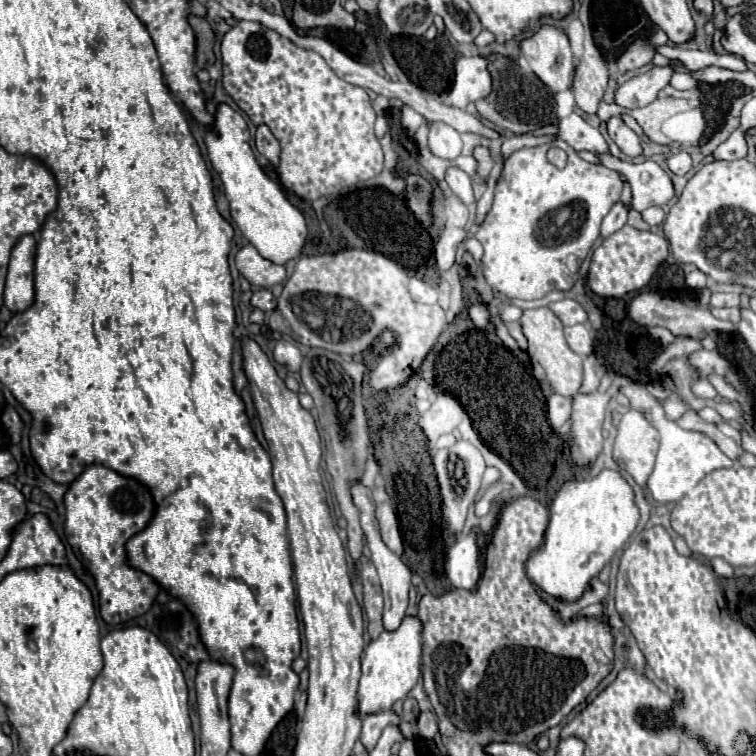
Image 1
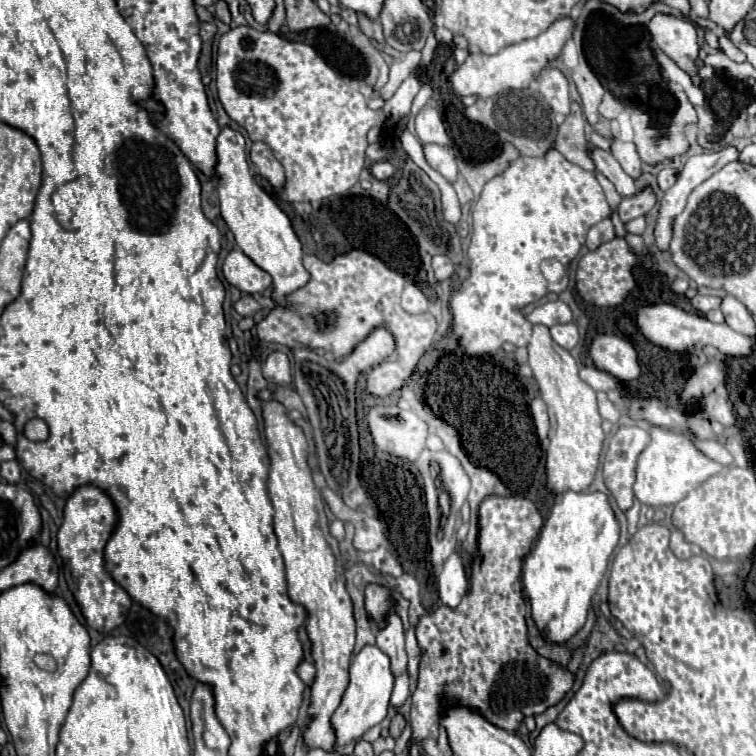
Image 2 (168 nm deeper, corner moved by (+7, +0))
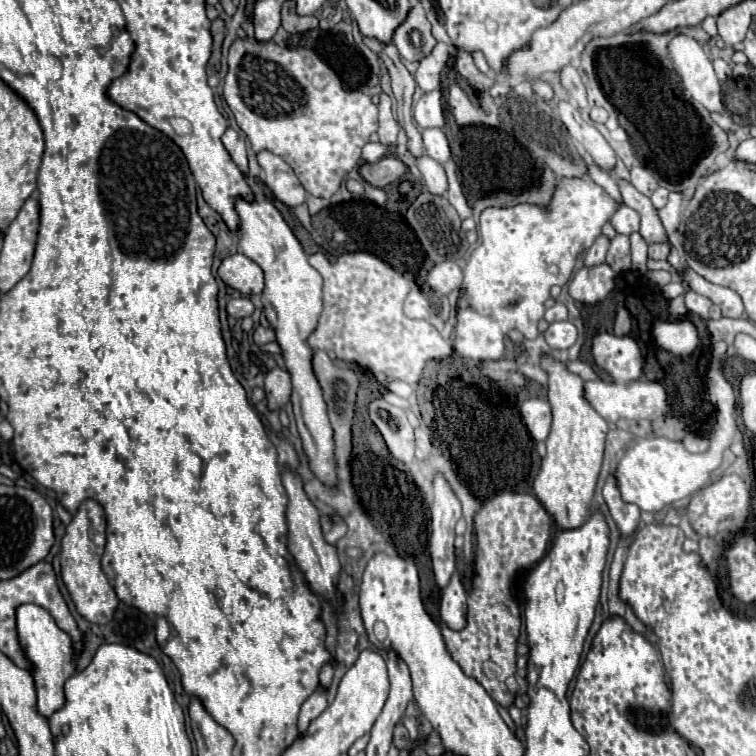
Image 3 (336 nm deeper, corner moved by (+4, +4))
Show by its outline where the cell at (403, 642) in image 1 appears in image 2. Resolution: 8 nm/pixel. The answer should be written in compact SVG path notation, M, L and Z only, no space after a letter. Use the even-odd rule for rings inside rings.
M365 646L359 654L353 656L349 666L349 686L343 692L341 704L331 716L331 726L335 730L335 746L347 746L361 740L361 736L379 724L389 710L389 696L393 688L393 674L389 668L389 658L377 646Z

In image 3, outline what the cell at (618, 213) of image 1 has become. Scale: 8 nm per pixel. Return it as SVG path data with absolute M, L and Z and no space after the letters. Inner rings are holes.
M600 234L600 236L594 240L594 244L590 246L590 250L586 252L584 264L586 264L586 266L602 264L604 258L606 258L606 252L608 252L608 244L610 244L610 240L608 240L604 234Z

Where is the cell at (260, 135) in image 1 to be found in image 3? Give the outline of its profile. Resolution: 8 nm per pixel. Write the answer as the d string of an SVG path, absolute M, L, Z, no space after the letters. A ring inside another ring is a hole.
M262 150L256 154L256 158L264 170L262 172L264 184L274 192L274 196L280 202L294 208L306 200L306 192L304 192L302 184L298 182L292 168L280 156L276 156L268 150Z

